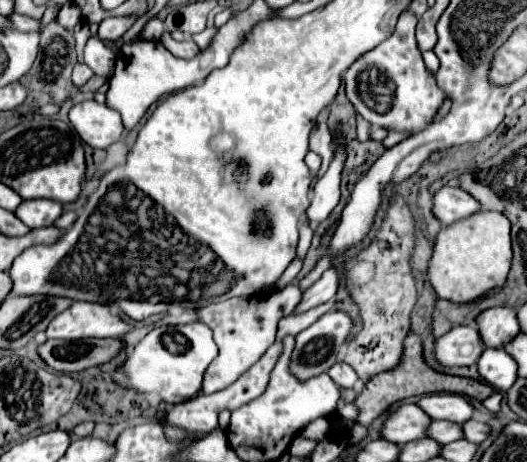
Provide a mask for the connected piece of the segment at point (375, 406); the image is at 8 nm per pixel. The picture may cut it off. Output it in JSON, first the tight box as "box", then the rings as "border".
{"box":[354,335,494,425],"border":[[[410,335],[404,339],[402,345],[402,361],[388,371],[382,371],[378,375],[372,375],[362,391],[358,393],[358,397],[354,399],[354,405],[358,407],[358,417],[356,421],[360,425],[368,425],[370,421],[374,421],[376,417],[380,417],[392,403],[406,399],[406,397],[416,397],[416,395],[428,395],[428,393],[458,393],[458,395],[468,395],[468,397],[476,397],[478,401],[484,401],[486,397],[490,397],[494,393],[494,389],[482,381],[472,381],[466,377],[454,377],[454,375],[446,375],[446,373],[436,373],[434,369],[430,369],[424,359],[422,359],[422,347],[420,347],[420,337]]]}

